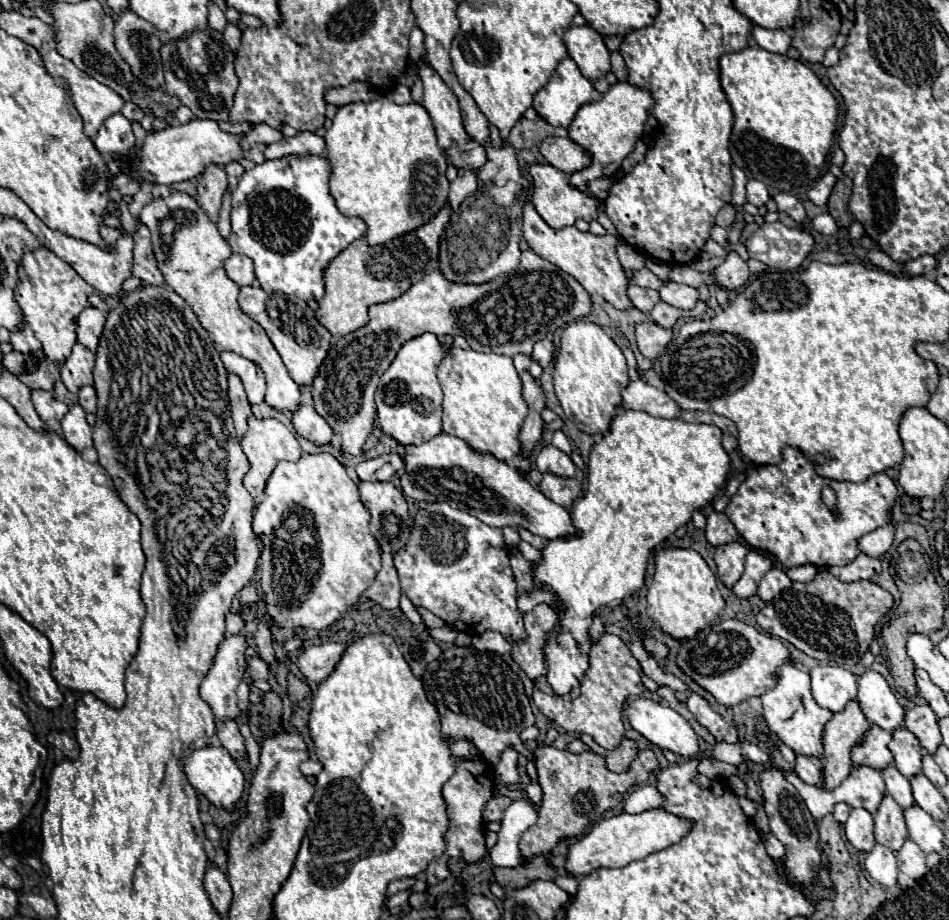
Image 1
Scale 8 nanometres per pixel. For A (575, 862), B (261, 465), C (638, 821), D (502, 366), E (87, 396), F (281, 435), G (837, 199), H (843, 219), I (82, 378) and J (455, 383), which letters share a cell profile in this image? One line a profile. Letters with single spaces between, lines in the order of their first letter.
A C
B F
D J
E
G H
I

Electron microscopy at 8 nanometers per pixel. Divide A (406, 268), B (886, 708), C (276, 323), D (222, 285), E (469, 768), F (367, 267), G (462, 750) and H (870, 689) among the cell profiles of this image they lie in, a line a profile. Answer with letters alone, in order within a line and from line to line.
A F
B H
C
D
E
G

